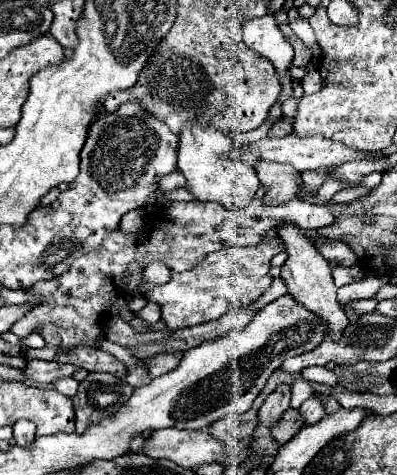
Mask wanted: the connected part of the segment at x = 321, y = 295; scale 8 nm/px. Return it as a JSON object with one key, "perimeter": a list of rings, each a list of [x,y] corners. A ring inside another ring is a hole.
{"perimeter":[[[289,221],[279,223],[275,227],[275,233],[287,249],[287,261],[281,267],[281,277],[287,283],[289,295],[293,295],[309,311],[323,317],[329,323],[329,333],[331,333],[333,341],[337,341],[341,337],[341,331],[349,325],[349,321],[343,313],[343,307],[337,303],[337,297],[335,297],[337,287],[333,283],[333,277],[331,277],[333,267],[331,267],[329,259],[325,259],[309,239],[305,239],[305,231],[301,231],[297,225],[293,225]]]}

